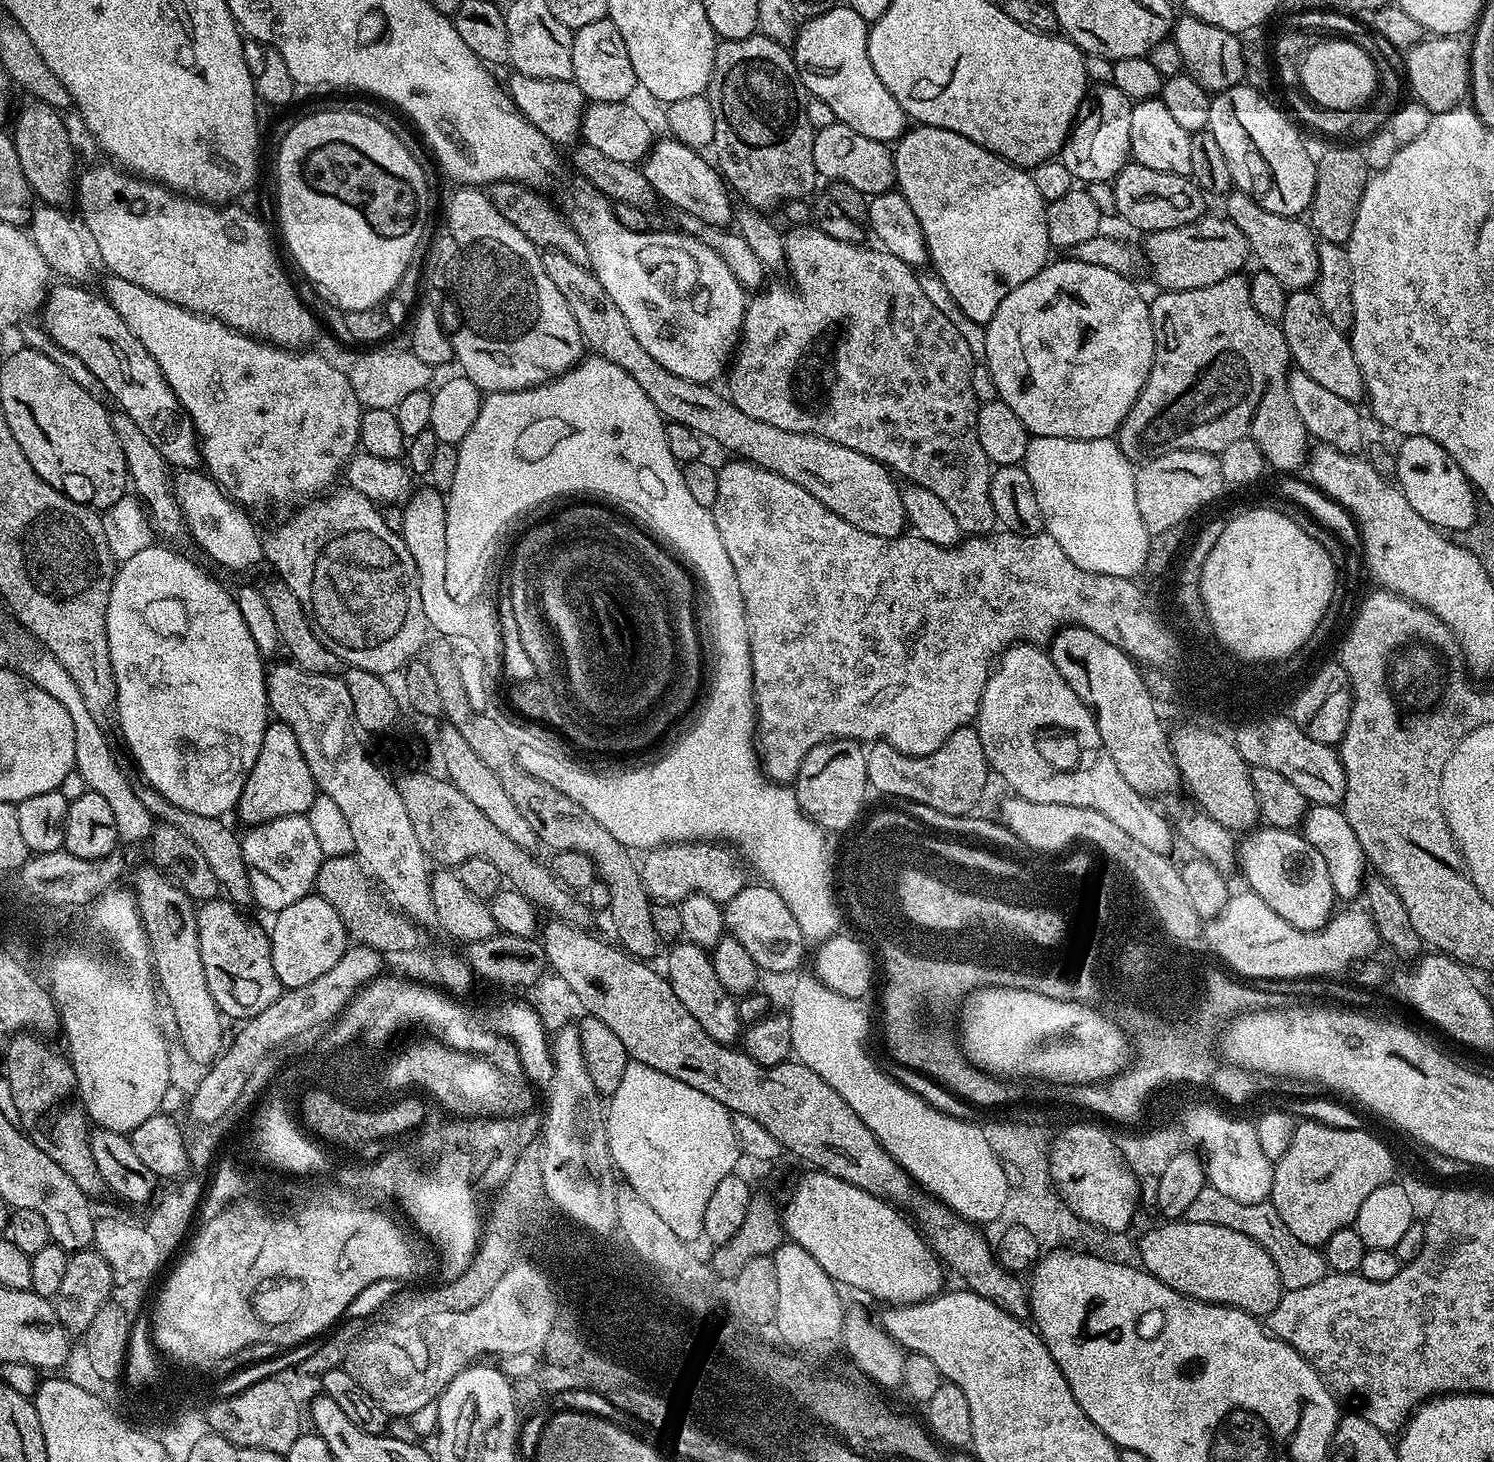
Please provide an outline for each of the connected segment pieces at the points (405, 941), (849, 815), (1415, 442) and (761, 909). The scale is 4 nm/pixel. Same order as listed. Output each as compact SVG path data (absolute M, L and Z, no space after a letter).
M355 855L327 857L320 866L315 891L338 910L349 937L363 947L373 948L381 954L414 951L421 947L420 924L411 916L390 906L389 897L369 879Z
M823 740L802 758L802 766L794 781L796 801L808 819L829 833L846 831L864 808L864 795L868 792L868 760L860 748L863 747L854 740Z
M1405 436L1399 442L1401 443L1400 449L1397 447L1394 452L1396 456L1394 476L1406 502L1410 502L1410 506L1414 506L1414 510L1418 510L1418 514L1422 514L1422 518L1426 518L1426 522L1430 522L1438 529L1460 528L1460 530L1467 530L1478 519L1478 511L1476 512L1478 496L1472 483L1458 466L1458 462L1454 462L1454 458L1450 458L1450 454L1446 454L1446 450L1442 450L1442 446L1438 446L1438 442L1425 436Z
M763 882L755 883L745 883L743 890L734 894L734 898L723 905L727 931L734 938L738 938L738 942L742 942L746 950L750 950L750 958L754 958L756 965L765 973L795 973L804 960L804 935L799 932L798 922L794 922L794 914L790 914L780 895Z

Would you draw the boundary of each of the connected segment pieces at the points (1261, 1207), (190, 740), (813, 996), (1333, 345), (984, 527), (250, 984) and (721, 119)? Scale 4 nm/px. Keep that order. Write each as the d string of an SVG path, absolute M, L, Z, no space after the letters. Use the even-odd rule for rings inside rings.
M1211 1186L1202 1188L1191 1202L1186 1218L1199 1224L1226 1226L1230 1230L1238 1230L1246 1234L1258 1246L1262 1246L1274 1258L1274 1266L1278 1266L1280 1280L1287 1290L1302 1290L1302 1286L1314 1286L1329 1271L1328 1263L1320 1248L1311 1248L1306 1242L1298 1242L1294 1234L1290 1234L1290 1226L1278 1218L1278 1210L1274 1210L1271 1202L1262 1204L1243 1204L1234 1202L1234 1198L1226 1198L1226 1194L1218 1194Z
M151 546L135 554L129 560L123 561L119 565L116 573L116 581L112 583L112 593L110 594L110 602L108 603L108 613L106 614L106 630L108 631L108 645L110 646L110 662L112 668L116 672L116 703L114 705L114 716L116 712L116 720L120 723L120 732L124 735L124 740L128 743L128 748L132 751L132 756L136 759L136 764L140 767L140 772L157 788L161 793L159 794L163 799L168 800L172 805L185 808L188 811L196 811L198 814L210 815L217 817L227 817L227 812L237 807L240 803L240 795L246 786L246 778L250 774L250 770L254 766L254 762L258 758L258 754L262 750L262 738L264 732L268 729L270 723L270 709L268 705L267 686L265 684L265 657L260 655L258 646L255 645L254 638L251 637L250 630L247 628L245 619L242 616L239 606L236 604L236 597L231 591L229 593L218 581L212 576L207 576L198 565L192 560L187 560L184 556L179 556L176 552L171 552L168 548L158 548L158 546Z
M813 973L795 975L795 982L790 992L790 1006L786 1008L791 1018L791 1044L795 1059L808 1069L814 1070L832 1086L854 1110L858 1118L871 1130L878 1143L893 1156L900 1167L912 1177L917 1185L925 1188L929 1197L935 1198L947 1208L957 1212L963 1220L971 1220L977 1226L985 1226L996 1220L1004 1212L1008 1204L1007 1182L999 1158L987 1142L985 1129L975 1128L964 1120L955 1120L936 1108L931 1108L922 1097L908 1088L903 1088L896 1080L891 1080L878 1065L872 1061L868 1048L864 1043L868 1040L868 1027L872 1024L872 1016L868 1013L868 1000L855 996L843 996L830 990L821 983Z
M1289 291L1286 298L1286 310L1284 311L1282 327L1284 337L1288 343L1288 354L1291 363L1299 371L1310 374L1310 378L1314 378L1314 382L1319 382L1324 389L1330 390L1330 394L1338 394L1338 398L1346 398L1346 402L1359 405L1365 399L1366 393L1362 370L1358 370L1358 362L1354 358L1351 339L1345 335L1341 328L1334 326L1334 322L1330 322L1330 318L1326 318L1326 314L1322 314L1322 306L1318 302L1315 291Z
M801 222L789 227L784 237L784 263L786 272L792 275L792 288L784 284L776 284L765 292L747 301L744 309L744 327L740 334L734 359L730 364L727 395L734 406L742 410L750 418L758 422L766 422L770 426L778 426L778 430L791 432L810 432L814 436L824 436L828 440L838 442L850 450L858 450L870 458L879 460L897 477L905 476L904 480L933 491L946 504L951 514L957 519L961 533L988 534L997 527L998 521L994 514L994 506L990 502L990 482L994 465L988 459L986 450L982 450L982 442L978 442L976 433L976 414L978 401L970 386L970 374L974 357L972 348L960 328L924 293L920 280L915 276L913 265L902 262L894 254L881 250L879 247L863 248L863 243L842 241L830 238L822 230L811 223ZM844 420L852 424L852 428L844 428Z
M217 898L203 901L196 917L200 953L212 997L225 1017L247 1022L282 995L282 985L274 968L269 933L256 924L248 924L240 912L243 911L231 900Z
M759 34L737 40L720 40L706 95L714 110L711 147L716 148L715 163L731 191L737 197L740 195L747 207L769 210L779 202L780 196L804 198L809 195L807 192L811 190L812 183L818 180L812 145L814 129L807 118L804 83L800 81L796 61L785 45Z

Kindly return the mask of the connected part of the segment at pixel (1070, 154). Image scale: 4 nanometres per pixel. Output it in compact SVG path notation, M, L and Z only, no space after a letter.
M1096 84L1096 121L1092 124L1092 132L1084 132L1080 137L1069 139L1063 149L1062 158L1066 162L1066 170L1070 170L1073 181L1087 186L1094 182L1111 182L1116 179L1119 172L1130 163L1132 147L1130 146L1130 114L1133 101L1128 99L1122 90L1118 90L1111 84Z

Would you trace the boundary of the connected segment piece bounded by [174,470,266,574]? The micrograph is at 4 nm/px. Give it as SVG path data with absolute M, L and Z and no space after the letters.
M180 470L175 473L176 497L184 512L190 536L206 555L210 556L223 569L234 564L233 573L242 574L247 568L256 568L265 563L264 540L251 520L249 513L237 504L211 476L200 470Z

